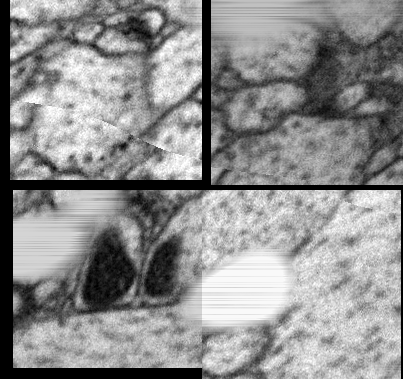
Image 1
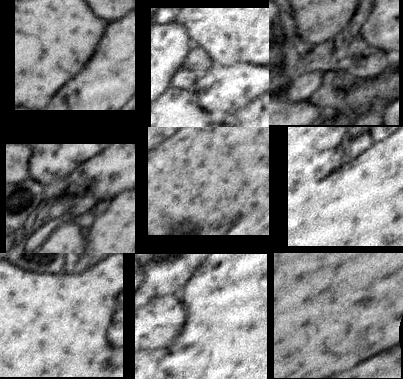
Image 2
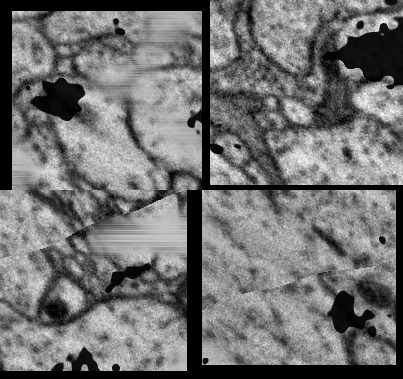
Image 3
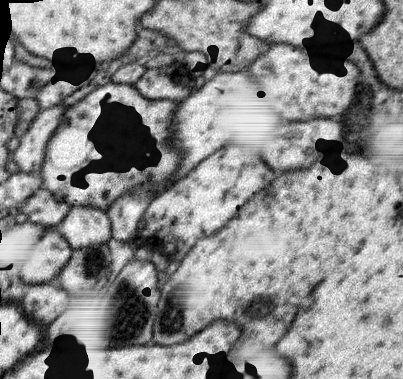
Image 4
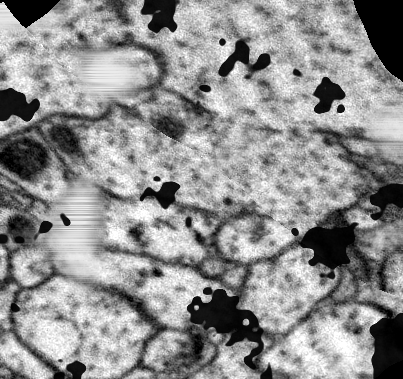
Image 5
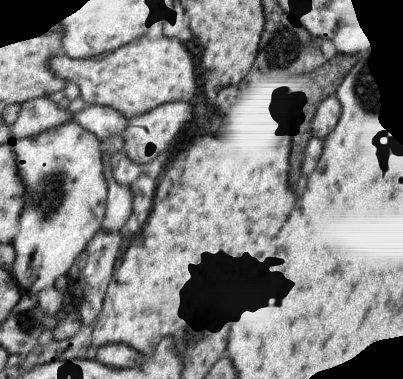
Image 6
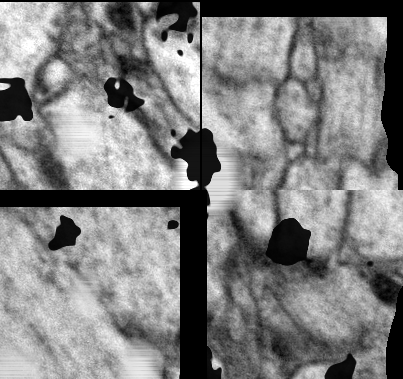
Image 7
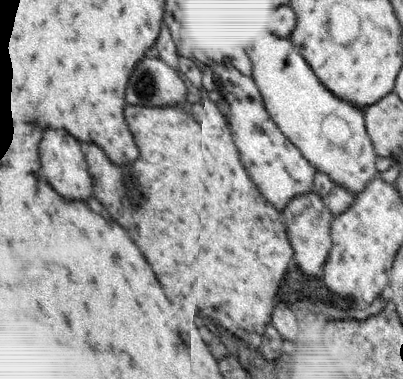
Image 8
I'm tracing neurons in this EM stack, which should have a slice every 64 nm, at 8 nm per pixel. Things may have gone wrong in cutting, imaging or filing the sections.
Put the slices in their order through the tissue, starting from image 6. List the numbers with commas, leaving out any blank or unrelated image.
6, 7, 3, 8, 2, 5, 4, 1

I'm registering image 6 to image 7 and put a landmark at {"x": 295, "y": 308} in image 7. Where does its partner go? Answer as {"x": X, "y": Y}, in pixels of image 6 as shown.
{"x": 248, "y": 53}

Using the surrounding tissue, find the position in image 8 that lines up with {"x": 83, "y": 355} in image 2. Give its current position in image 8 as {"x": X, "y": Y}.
{"x": 39, "y": 111}

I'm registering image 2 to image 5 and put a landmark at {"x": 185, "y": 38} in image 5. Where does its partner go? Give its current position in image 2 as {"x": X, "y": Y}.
{"x": 227, "y": 324}

